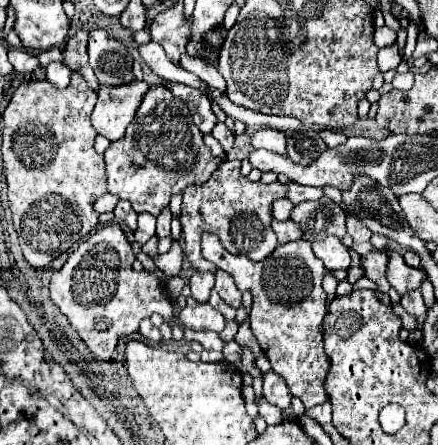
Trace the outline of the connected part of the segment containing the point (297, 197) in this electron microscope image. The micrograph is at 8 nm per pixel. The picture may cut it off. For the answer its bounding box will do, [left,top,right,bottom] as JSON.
[289,183,323,205]

